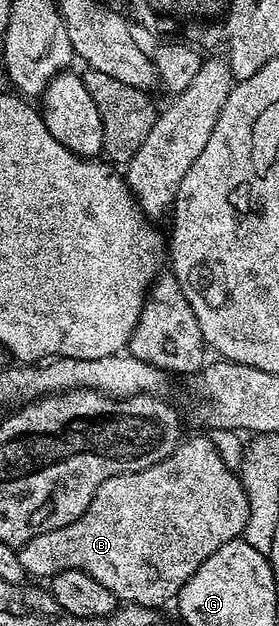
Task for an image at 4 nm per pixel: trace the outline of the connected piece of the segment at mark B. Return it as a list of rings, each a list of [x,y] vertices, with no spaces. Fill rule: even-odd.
[[[196,435],[193,439],[185,438],[170,457],[146,469],[102,481],[98,493],[94,493],[86,513],[82,513],[78,521],[38,533],[38,537],[22,544],[18,552],[28,577],[51,577],[66,569],[78,569],[94,577],[98,585],[110,589],[121,604],[133,603],[160,609],[163,603],[171,604],[175,600],[182,585],[190,581],[194,569],[198,569],[198,565],[202,565],[214,549],[222,549],[226,541],[243,536],[247,520],[248,502],[239,474],[228,468],[214,440]]]

